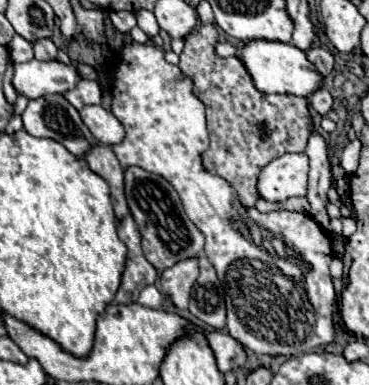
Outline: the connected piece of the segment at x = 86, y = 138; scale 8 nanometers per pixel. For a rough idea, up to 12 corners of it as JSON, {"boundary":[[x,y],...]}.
{"boundary":[[63,95],[29,101],[23,127],[83,157],[95,137]]}

